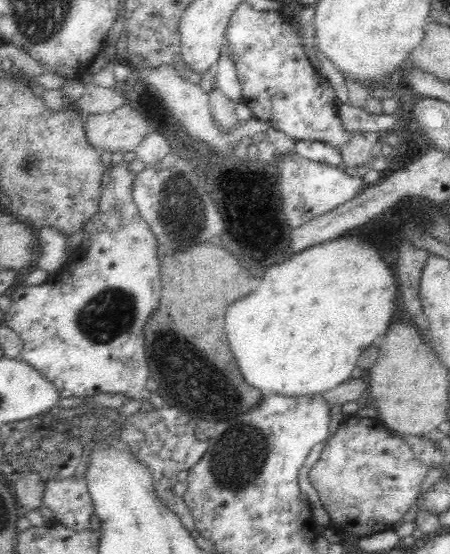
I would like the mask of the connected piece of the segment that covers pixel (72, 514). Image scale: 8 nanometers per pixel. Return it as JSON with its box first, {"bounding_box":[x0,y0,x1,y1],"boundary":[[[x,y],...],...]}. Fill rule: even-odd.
{"bounding_box":[42,477,93,532],"boundary":[[[84,477],[47,480],[42,505],[51,509],[56,523],[79,532],[88,528],[89,517],[93,515]]]}

